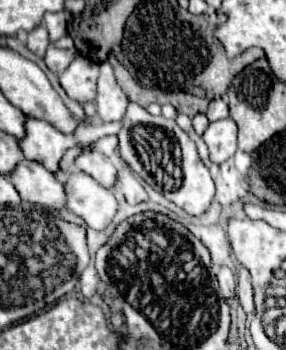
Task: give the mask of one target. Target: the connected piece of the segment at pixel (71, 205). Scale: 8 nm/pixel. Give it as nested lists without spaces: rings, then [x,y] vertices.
[[[79,170],[71,172],[65,182],[67,192],[67,208],[83,218],[83,222],[93,230],[105,230],[113,216],[117,214],[117,198],[111,190],[99,186],[89,174]]]

